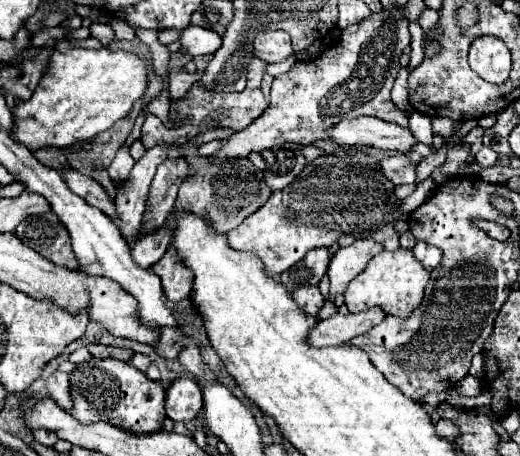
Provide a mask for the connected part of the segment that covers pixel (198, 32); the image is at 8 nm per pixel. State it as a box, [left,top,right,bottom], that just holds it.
[177,26,221,56]

